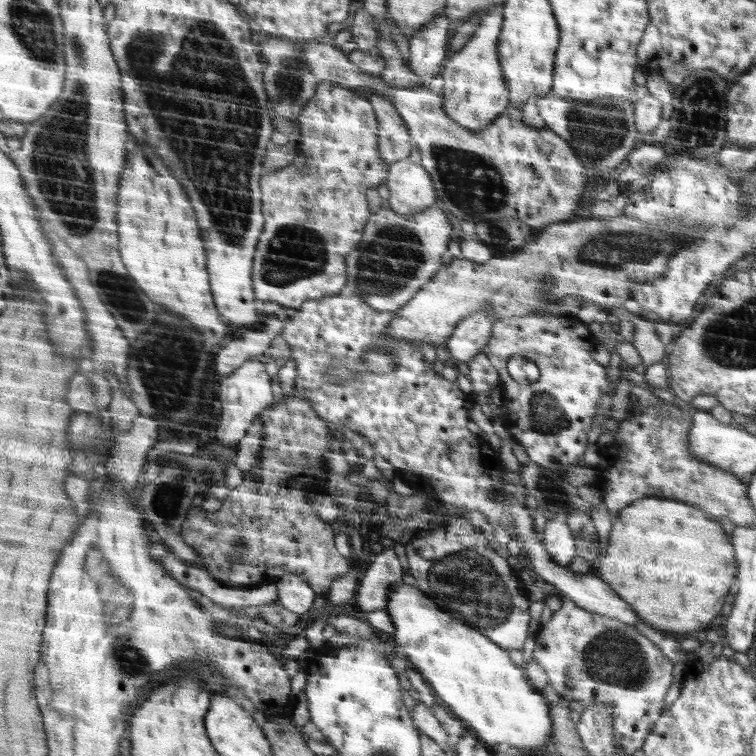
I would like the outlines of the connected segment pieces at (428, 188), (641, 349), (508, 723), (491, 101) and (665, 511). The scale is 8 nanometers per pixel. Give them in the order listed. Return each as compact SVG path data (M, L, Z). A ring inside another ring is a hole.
M409 157L390 166L385 183L390 193L385 205L401 215L424 211L437 200L429 171Z
M616 307L613 314L618 317L620 321L630 321L634 323L634 336L631 342L640 357L644 368L652 365L664 356L665 344L660 341L657 335L654 323L641 318L636 313L630 313L623 307Z
M402 579L392 583L384 610L394 624L394 642L398 644L399 652L406 656L409 665L432 684L441 704L448 706L484 744L495 748L507 744L511 748L533 750L550 741L552 720L548 718L546 700L542 698L540 689L534 688L534 685L530 686L531 682L528 682L524 669L514 666L513 659L508 658L506 649L498 646L493 639L486 638L486 635L466 622L463 623L446 611L440 610L418 586L407 585Z
M501 5L481 13L481 22L468 45L442 65L441 75L444 79L444 109L450 118L473 132L489 126L500 114L505 113L508 99L508 83L502 73L497 52L498 38L503 28L503 8Z
M655 497L634 502L615 515L610 544L600 560L598 574L600 578L606 578L606 582L610 582L630 606L634 606L634 612L642 622L674 632L694 632L704 628L720 614L736 574L732 544L715 521L708 518L704 510L700 512L700 509L690 508L682 502Z

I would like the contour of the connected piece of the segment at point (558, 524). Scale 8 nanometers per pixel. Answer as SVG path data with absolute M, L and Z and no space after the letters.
M549 519L544 530L546 550L550 553L550 558L558 565L566 567L576 558L577 544L574 544L575 536L572 528L566 521L560 519Z

